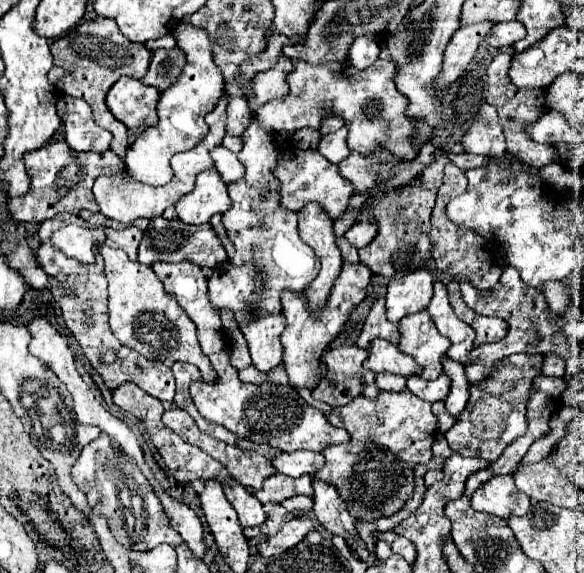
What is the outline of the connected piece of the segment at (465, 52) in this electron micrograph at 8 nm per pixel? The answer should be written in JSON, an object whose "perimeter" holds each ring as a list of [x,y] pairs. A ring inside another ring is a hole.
{"perimeter":[[[481,21],[465,25],[453,35],[445,51],[445,71],[441,71],[441,83],[445,83],[445,89],[465,71],[465,67],[477,53],[481,39],[485,39],[493,27],[495,27],[493,21]]]}

